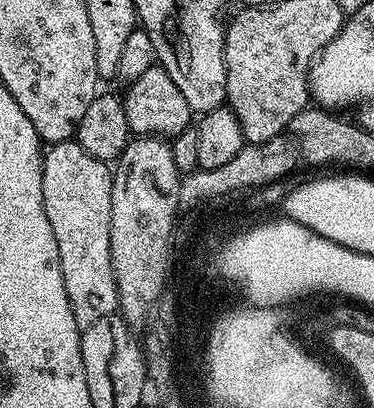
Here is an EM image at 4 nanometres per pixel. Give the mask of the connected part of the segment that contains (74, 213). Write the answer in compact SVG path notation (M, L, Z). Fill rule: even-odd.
M77 140L55 141L42 160L42 191L44 212L52 224L56 248L60 248L60 272L64 272L68 304L72 304L72 316L83 331L118 310L110 251L112 170L107 163L88 156Z

